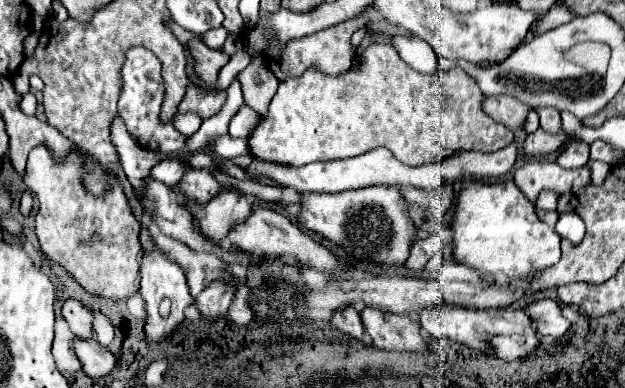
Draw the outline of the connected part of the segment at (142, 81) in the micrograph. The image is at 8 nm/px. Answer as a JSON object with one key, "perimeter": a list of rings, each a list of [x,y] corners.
{"perimeter":[[[142,46],[130,48],[126,54],[126,64],[120,74],[124,86],[118,98],[118,114],[126,122],[126,128],[130,136],[136,140],[136,144],[146,150],[162,154],[174,154],[184,150],[188,136],[178,132],[172,120],[170,122],[160,120],[162,100],[164,100],[164,80],[162,80],[162,62],[156,58],[156,54]]]}

